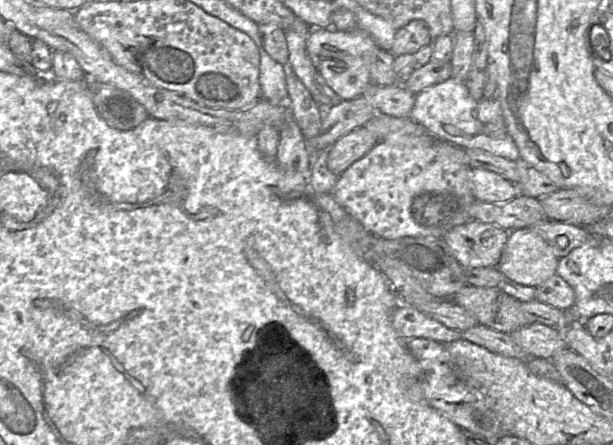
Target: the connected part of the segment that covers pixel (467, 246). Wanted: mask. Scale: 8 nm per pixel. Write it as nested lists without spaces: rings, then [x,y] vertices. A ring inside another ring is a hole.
[[[470,220],[452,228],[442,238],[464,268],[498,267],[510,232],[495,224]]]

